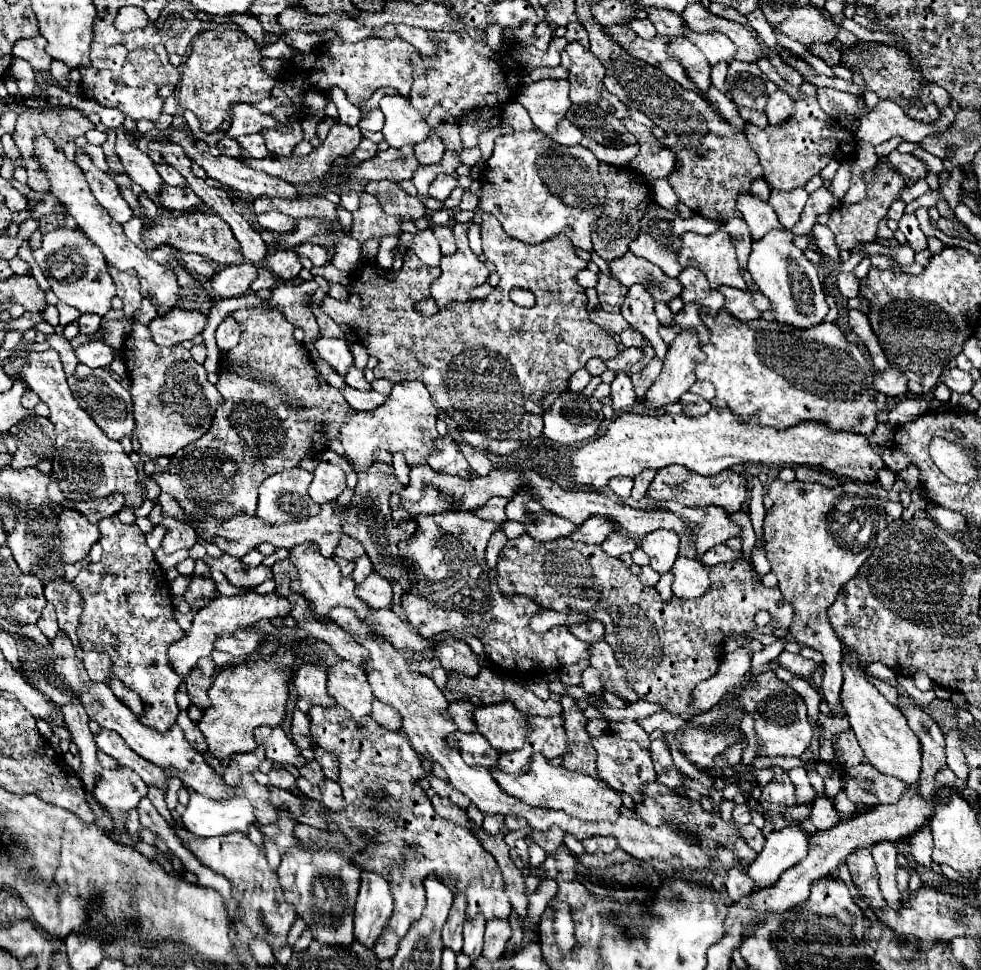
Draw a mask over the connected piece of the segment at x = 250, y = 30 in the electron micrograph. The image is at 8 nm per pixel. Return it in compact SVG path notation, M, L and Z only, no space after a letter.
M232 14L232 18L240 26L240 30L244 30L258 46L266 46L264 44L266 42L266 32L254 16L250 16L250 14Z

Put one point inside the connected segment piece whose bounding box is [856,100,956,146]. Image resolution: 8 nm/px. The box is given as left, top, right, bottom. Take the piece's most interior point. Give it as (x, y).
(886, 121)

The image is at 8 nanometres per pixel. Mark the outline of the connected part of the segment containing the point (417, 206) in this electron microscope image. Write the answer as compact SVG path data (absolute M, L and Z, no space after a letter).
M382 180L376 184L370 182L366 184L366 192L378 198L386 214L400 216L404 220L418 220L426 216L426 208L418 200L418 196L410 196L408 192L404 192L398 182L390 182L390 180Z

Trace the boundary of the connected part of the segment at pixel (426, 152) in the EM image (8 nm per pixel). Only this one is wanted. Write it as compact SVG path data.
M432 132L424 142L416 144L414 150L416 150L416 158L420 160L420 164L434 164L442 158L446 148L442 144L442 138L436 132Z

